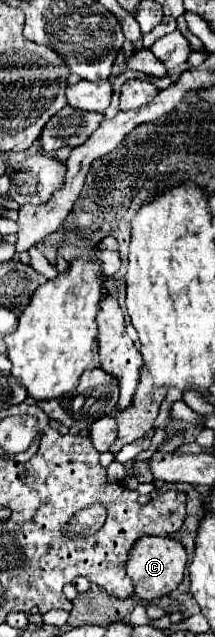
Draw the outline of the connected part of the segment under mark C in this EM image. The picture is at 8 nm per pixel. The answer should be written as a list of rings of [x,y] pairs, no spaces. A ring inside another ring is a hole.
[[[142,536],[136,540],[136,544],[128,550],[128,560],[126,560],[126,572],[134,582],[134,594],[144,602],[152,604],[154,600],[170,594],[174,588],[184,578],[186,570],[186,550],[182,548],[180,542],[172,538],[162,538],[162,536]]]

